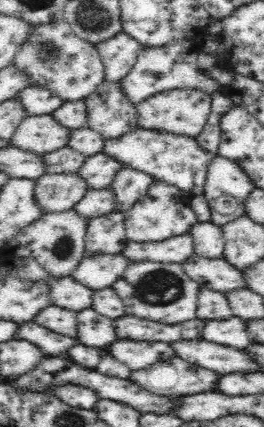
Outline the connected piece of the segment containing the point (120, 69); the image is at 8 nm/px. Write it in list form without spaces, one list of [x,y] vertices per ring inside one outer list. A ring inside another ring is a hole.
[[[123,31],[107,40],[97,42],[95,48],[103,61],[104,80],[112,83],[119,83],[127,76],[143,49],[139,41]]]

